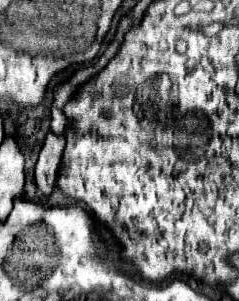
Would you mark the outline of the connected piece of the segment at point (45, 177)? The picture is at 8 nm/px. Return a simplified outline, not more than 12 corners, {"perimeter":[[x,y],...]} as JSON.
{"perimeter":[[48,132],[36,162],[36,186],[50,198],[62,170],[64,136]]}

